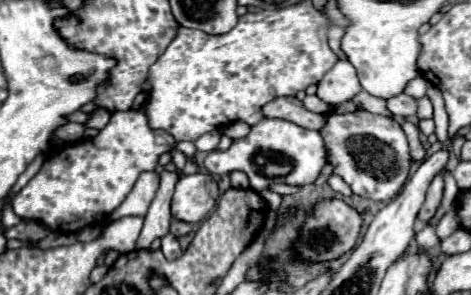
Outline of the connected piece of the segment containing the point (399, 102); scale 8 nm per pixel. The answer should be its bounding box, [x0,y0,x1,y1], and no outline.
[386,93,416,119]

